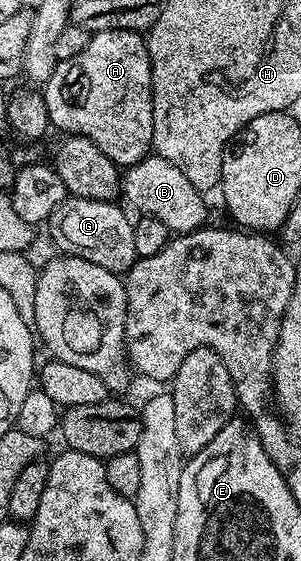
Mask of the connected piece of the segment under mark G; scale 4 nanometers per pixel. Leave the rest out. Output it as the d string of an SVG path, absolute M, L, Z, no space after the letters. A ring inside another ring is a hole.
M70 196L50 215L48 229L51 242L58 247L59 253L96 262L96 266L104 266L104 270L115 274L129 272L135 260L139 259L133 238L134 225L118 206L109 200Z

